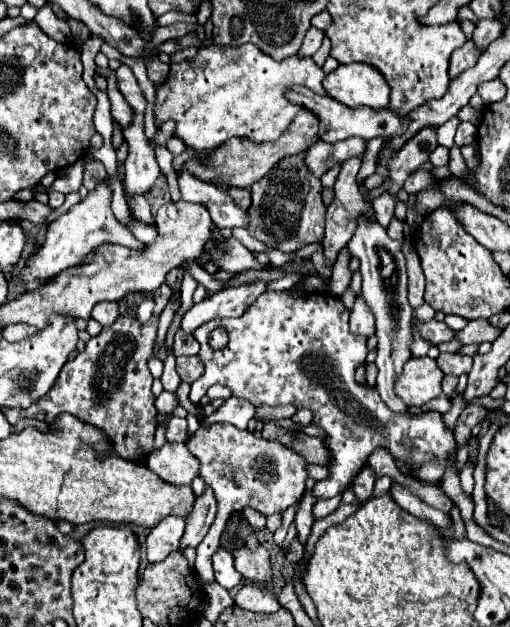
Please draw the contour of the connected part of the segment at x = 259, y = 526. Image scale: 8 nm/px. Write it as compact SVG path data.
M246 509L244 511L244 517L248 519L248 523L250 523L250 527L256 531L256 533L260 533L260 531L264 531L264 525L266 525L266 519L264 519L264 515L260 515L260 513L256 513L254 509Z

